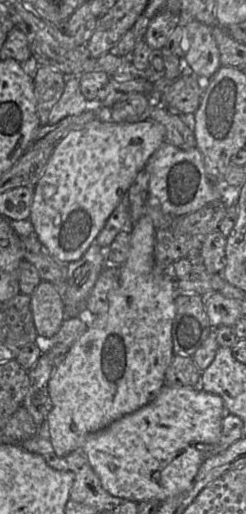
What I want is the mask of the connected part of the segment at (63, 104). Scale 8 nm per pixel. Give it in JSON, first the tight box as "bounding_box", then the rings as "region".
{"bounding_box":[47,76,92,125],"region":[[[67,76],[64,91],[49,115],[47,125],[53,125],[67,116],[79,115],[91,110],[92,104],[80,90],[79,78]]]}

